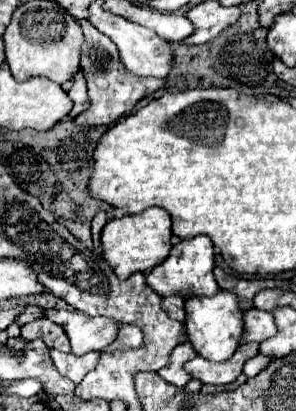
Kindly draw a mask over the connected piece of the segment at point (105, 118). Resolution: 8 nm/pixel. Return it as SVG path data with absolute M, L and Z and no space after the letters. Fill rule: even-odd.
M79 20L79 24L81 24L83 36L85 36L85 42L81 48L81 72L85 74L85 80L87 80L91 106L87 112L83 112L75 118L75 124L79 124L79 126L111 126L123 114L129 114L139 100L155 94L167 82L159 80L159 78L145 78L145 76L135 76L135 74L127 72L119 60L117 46L105 34L101 34L89 20Z

